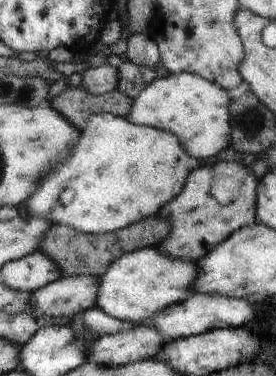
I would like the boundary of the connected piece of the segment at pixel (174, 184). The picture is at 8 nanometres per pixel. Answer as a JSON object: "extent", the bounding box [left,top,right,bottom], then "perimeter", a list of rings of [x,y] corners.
{"extent":[26,113,190,234],"perimeter":[[[111,113],[93,114],[80,130],[80,141],[69,162],[57,166],[53,174],[44,178],[40,189],[27,201],[26,208],[31,216],[49,218],[55,225],[63,224],[83,234],[114,233],[144,218],[155,217],[165,204],[179,197],[190,176],[187,162],[189,154],[175,134],[129,122]]]}

